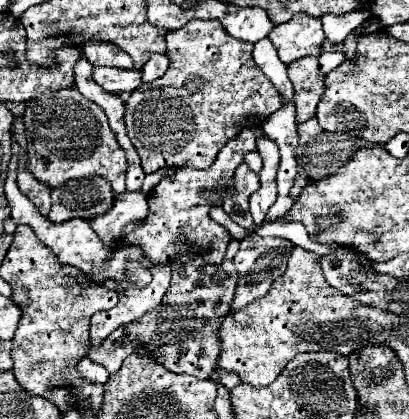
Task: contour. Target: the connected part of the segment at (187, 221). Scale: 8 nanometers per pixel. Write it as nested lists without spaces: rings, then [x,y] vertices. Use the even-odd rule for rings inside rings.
[[[244,128],[236,138],[232,138],[222,150],[212,168],[208,170],[194,170],[194,168],[178,168],[172,178],[162,178],[162,182],[148,194],[148,206],[150,214],[146,216],[146,222],[136,228],[136,232],[122,238],[126,244],[136,244],[144,250],[144,256],[150,262],[172,262],[172,260],[192,260],[196,256],[198,248],[204,248],[204,258],[212,260],[212,264],[220,266],[224,252],[228,248],[230,236],[228,232],[216,224],[208,216],[208,208],[212,204],[220,204],[222,196],[228,194],[216,192],[216,184],[228,184],[234,176],[236,166],[244,160],[244,156],[252,150],[256,150],[256,138],[262,130],[260,128]]]

